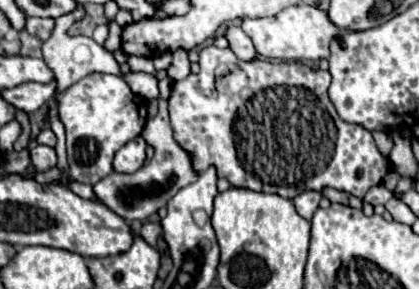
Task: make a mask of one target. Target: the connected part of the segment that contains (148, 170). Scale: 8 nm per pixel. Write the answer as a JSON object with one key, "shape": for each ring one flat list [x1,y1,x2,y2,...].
{"shape":[[166,77,158,82,159,95,159,113,153,119,147,119,147,125,141,133,141,137,155,149,153,159,143,165,135,173,109,173,101,183,93,185,93,193,101,203,105,203,111,211,121,215,123,219,139,219,145,221,149,215,157,213,161,207,169,203,169,199,189,183,197,179,197,171,193,171,193,161,189,159,189,153,173,139,173,131,169,125,168,99,171,92,172,80]]}

